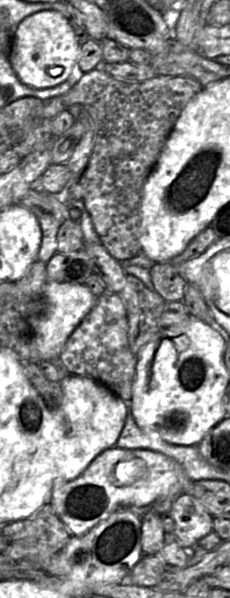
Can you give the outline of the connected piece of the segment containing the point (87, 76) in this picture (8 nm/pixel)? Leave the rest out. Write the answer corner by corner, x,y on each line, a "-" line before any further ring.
101,68
85,72
72,90
63,99
66,102
66,109
73,105
86,107
92,104
110,82
106,72

